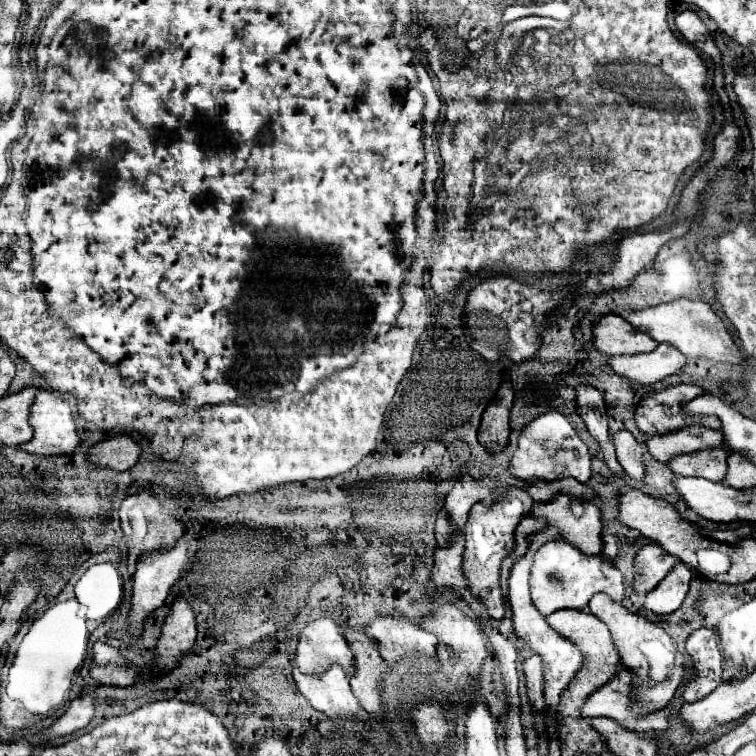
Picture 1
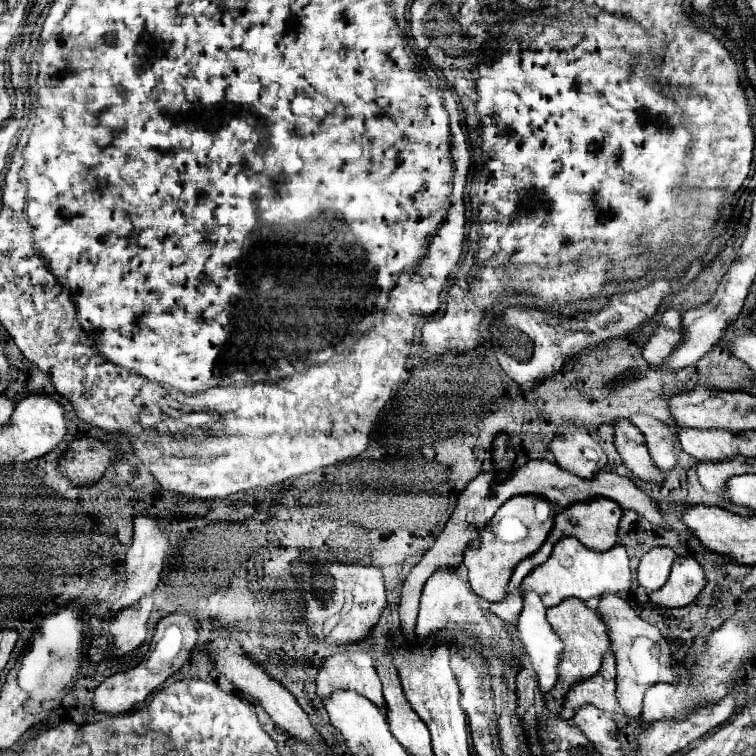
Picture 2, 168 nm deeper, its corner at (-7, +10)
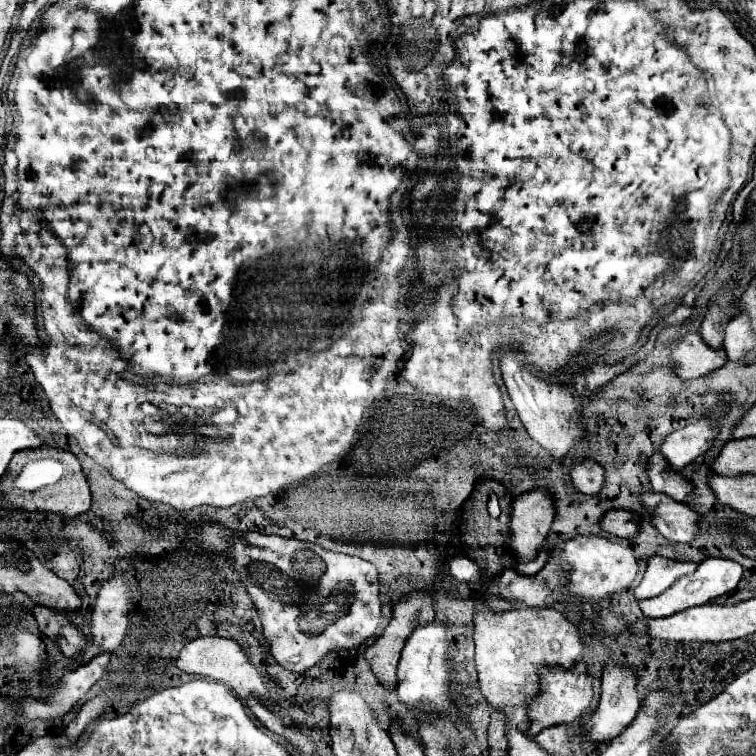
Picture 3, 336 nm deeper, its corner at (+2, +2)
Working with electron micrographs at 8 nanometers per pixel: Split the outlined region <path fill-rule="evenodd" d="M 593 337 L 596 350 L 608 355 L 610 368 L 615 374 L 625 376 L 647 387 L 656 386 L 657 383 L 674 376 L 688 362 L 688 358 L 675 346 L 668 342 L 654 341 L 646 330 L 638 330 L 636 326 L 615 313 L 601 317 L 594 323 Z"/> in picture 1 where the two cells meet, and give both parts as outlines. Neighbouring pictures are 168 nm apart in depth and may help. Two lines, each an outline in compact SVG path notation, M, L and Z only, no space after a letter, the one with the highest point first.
M615 313L594 323L593 337L596 350L608 357L653 352L658 346L646 330L638 330Z
M668 342L658 343L653 352L608 357L615 374L652 387L674 376L685 367L688 358Z

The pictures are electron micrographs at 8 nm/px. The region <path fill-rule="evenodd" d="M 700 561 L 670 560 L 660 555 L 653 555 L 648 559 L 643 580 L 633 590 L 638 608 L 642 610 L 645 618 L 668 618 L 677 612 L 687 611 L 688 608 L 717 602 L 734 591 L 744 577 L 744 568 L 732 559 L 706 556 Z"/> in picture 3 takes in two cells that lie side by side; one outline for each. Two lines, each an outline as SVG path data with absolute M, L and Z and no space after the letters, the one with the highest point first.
M653 555L648 559L648 566L646 566L641 584L633 590L634 597L637 601L654 599L670 587L674 587L678 580L694 575L698 567L697 561L670 560L660 555Z
M703 557L700 560L698 571L694 575L686 576L678 580L674 587L670 587L662 595L654 599L645 599L638 601L638 608L642 610L645 618L668 618L677 612L687 611L688 608L703 606L703 604L717 602L724 595L734 591L740 580L744 577L744 568L739 562L720 557Z

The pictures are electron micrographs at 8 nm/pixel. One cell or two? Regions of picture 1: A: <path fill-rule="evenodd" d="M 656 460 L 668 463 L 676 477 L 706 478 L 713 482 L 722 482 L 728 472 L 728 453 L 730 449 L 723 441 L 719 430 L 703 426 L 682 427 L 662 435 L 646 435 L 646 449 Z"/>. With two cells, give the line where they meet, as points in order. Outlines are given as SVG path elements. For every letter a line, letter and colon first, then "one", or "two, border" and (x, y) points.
A: two, border (727, 453), (716, 447), (701, 449), (680, 453), (668, 463)

